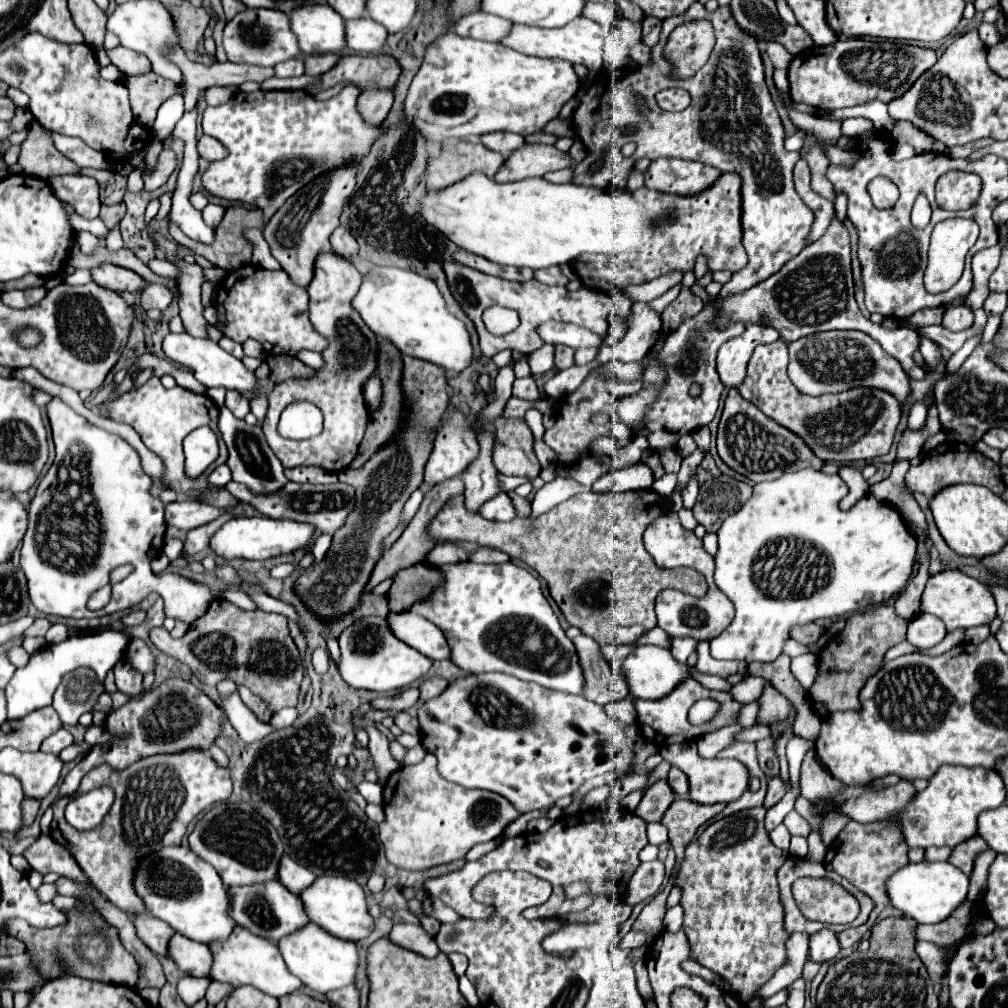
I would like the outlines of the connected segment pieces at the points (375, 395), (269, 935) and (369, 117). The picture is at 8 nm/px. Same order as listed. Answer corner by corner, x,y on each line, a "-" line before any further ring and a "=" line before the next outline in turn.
371,375
364,383
363,397
367,405
371,408
377,408
381,401
381,381
=
271,880
265,884
253,884
253,886
245,886
245,888
239,888
239,886
229,888
229,896
231,896
231,908
229,908
231,918
239,926
249,928
249,932
253,932
261,938
267,938
271,942
279,942
283,936
287,936
311,922
301,904
301,898
291,894
287,888
283,888
283,884
279,884
279,880
=
393,90
361,92
359,98
357,98
359,114
363,116
363,120
367,124
373,124
373,126
381,124
387,118
391,104
393,104

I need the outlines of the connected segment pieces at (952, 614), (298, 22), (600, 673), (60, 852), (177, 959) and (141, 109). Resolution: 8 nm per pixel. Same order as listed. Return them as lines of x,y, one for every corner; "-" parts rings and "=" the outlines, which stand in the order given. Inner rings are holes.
943,570
929,578
921,596
921,612
929,612
941,618
949,632
957,628
991,624
997,618
997,606
993,594
979,580
963,574
961,570
=
315,4
315,6
303,6
289,14
291,18
291,30
299,38
299,48
305,54
339,54
347,48
345,38
345,20
331,10
327,4
=
585,634
577,636
573,642
579,652
587,680
583,696
603,706
615,700
623,700
629,694
627,680
613,664
609,664
609,660
601,652
601,646
=
41,834
37,838
37,842
23,852
23,856
31,864
31,868
41,874
57,872
65,878
73,878
77,882
87,882
87,878
83,876
81,868
75,862
75,858
61,844
57,844
49,834
=
175,934
169,944
171,960
187,974
197,978
209,978
213,956
207,944
189,940
181,934
=
153,70
139,76
127,76
125,84
131,92
131,108
135,120
145,128
153,126
159,106
177,92
177,86
173,82
163,80

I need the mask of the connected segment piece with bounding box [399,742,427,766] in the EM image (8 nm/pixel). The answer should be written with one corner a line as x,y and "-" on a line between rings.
419,742
417,746
413,746
413,748
409,748
409,750
407,750
407,754
405,754
405,758
403,758
403,762
401,762
399,766
417,764
417,762
421,762
421,760
425,758
425,754
427,754
427,748
423,746
423,742

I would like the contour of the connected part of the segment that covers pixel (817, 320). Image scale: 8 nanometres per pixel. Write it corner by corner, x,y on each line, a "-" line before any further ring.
831,222
827,232
799,256
789,260
777,274
769,276
767,280
755,284
747,292
731,294
721,300
719,312
715,316
717,328
727,328
733,322
741,324
771,324
785,342
795,342
801,336
809,336
815,332
825,330
861,330
875,338
885,352
895,356
903,370
913,380
923,380
925,370
917,368
913,362
913,354
919,348
919,336
915,328
895,328
885,330
879,324
873,324
867,320
857,302
855,302
855,288
853,288
853,276
851,276
851,240
849,230
843,222

